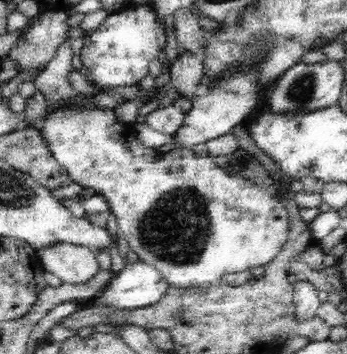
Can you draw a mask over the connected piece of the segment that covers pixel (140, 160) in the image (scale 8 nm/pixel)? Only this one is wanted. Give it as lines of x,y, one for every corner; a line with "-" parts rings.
70,38
62,41
54,59
35,77
35,89
44,94
47,112
38,124
52,157
62,166
73,183
82,188
92,188
108,204
108,212
114,214
122,239
126,239
129,249
134,251
144,263
156,267
160,276
180,289
198,286
200,290
210,290
222,286
224,277
230,273
240,273
267,266
288,241
290,217
274,195
252,181
229,174
216,165
213,157
201,157
191,149
175,149
162,153
157,149
130,149
124,145
128,135
128,124
118,122
114,109
64,106
68,99
75,99
79,91
68,80
72,71
72,46

